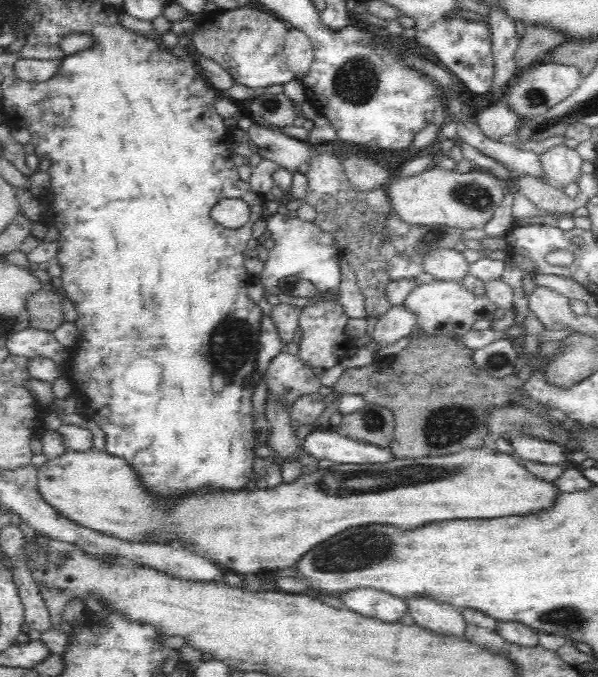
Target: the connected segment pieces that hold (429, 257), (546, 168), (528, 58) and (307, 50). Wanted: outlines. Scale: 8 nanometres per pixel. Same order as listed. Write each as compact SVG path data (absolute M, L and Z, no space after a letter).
M432 248L424 254L423 272L432 274L434 281L462 282L469 274L464 255L454 248Z
M558 143L545 150L540 156L541 172L543 172L543 182L554 189L565 190L569 184L579 182L582 178L580 166L582 157L578 155L576 148Z
M528 25L516 50L515 63L518 70L526 70L548 51L567 40L566 33L546 25Z
M290 28L283 46L284 59L296 77L303 77L314 61L314 50L308 37L298 29Z

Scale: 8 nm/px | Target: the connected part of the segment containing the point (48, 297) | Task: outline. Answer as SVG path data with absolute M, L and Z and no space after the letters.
M38 289L26 298L25 307L29 326L36 330L53 331L65 321L58 289Z

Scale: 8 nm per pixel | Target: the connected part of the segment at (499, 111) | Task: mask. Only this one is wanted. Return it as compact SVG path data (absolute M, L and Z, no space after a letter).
M498 100L476 111L472 120L486 138L500 139L502 136L516 133L519 116L512 112L505 100Z

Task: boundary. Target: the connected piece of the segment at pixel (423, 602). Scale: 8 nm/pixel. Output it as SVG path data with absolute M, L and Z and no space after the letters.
M410 598L406 600L408 613L416 625L432 630L440 636L456 636L462 638L466 632L466 621L461 609L438 602L433 598Z

